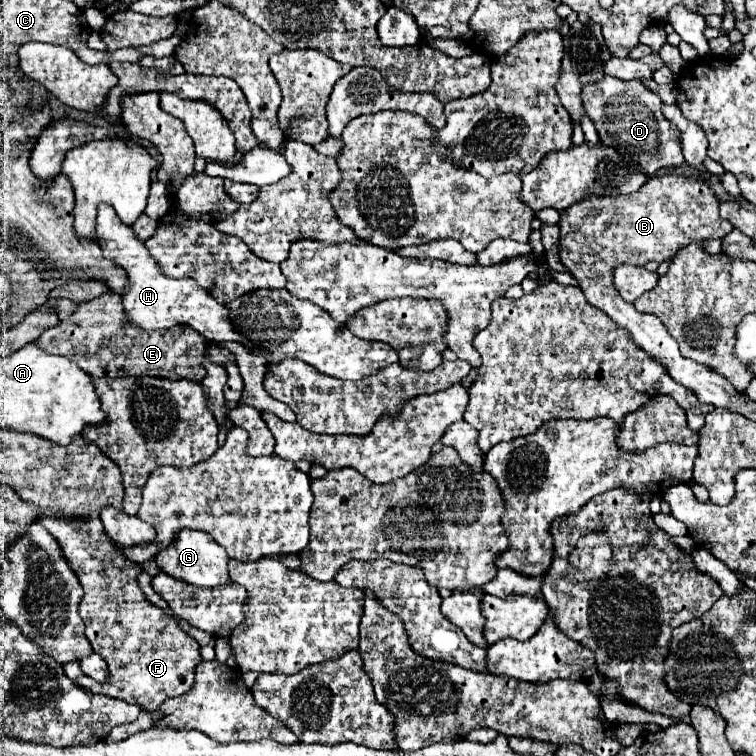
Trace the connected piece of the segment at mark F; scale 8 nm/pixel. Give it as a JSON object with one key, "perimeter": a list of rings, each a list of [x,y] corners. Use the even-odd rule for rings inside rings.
{"perimeter":[[[43,517],[43,527],[61,543],[67,563],[79,577],[85,595],[79,615],[85,621],[85,635],[95,653],[109,665],[109,683],[99,685],[99,693],[135,703],[145,711],[157,711],[167,697],[183,695],[195,683],[195,667],[201,663],[199,643],[189,637],[177,619],[165,615],[151,605],[137,585],[141,567],[127,561],[107,533],[99,517],[83,517],[79,521],[63,521],[61,517]]]}

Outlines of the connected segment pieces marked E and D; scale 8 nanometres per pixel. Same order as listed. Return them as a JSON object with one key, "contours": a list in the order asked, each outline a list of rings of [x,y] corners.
{"contours":[[[[105,293],[89,303],[81,303],[67,321],[47,329],[37,343],[49,353],[69,357],[93,377],[159,375],[165,379],[193,381],[205,377],[203,353],[207,341],[203,341],[203,337],[199,337],[189,325],[175,325],[165,331],[143,331],[135,327],[123,309],[119,293]]],[[[603,77],[601,81],[583,87],[581,99],[591,121],[595,123],[595,129],[599,131],[601,143],[635,157],[647,175],[655,175],[663,167],[677,167],[685,163],[679,129],[663,117],[663,101],[641,81]]]]}

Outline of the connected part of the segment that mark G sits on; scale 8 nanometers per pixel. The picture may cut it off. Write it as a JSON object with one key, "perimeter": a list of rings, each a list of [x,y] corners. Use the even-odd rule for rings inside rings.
{"perimeter":[[[181,529],[175,533],[173,543],[167,549],[161,549],[155,557],[155,563],[159,569],[175,579],[181,579],[191,585],[199,587],[217,587],[217,585],[227,585],[229,583],[229,573],[227,573],[227,553],[223,547],[215,545],[211,541],[211,535],[203,531],[191,531],[191,529]]]}

